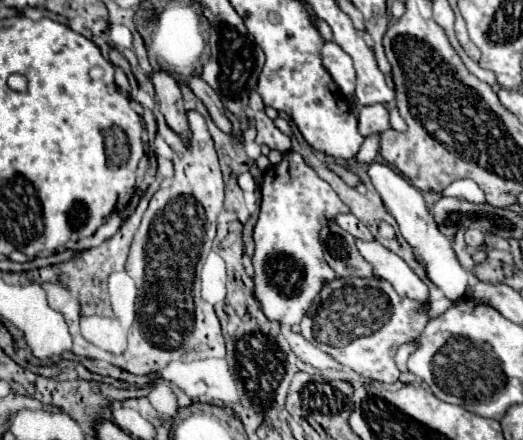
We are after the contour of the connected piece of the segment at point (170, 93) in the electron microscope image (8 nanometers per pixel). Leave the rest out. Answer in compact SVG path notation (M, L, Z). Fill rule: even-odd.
M154 72L152 84L156 88L156 96L160 100L160 112L166 118L166 124L172 132L180 136L180 140L188 146L190 144L190 126L184 110L184 100L176 80L166 72Z

